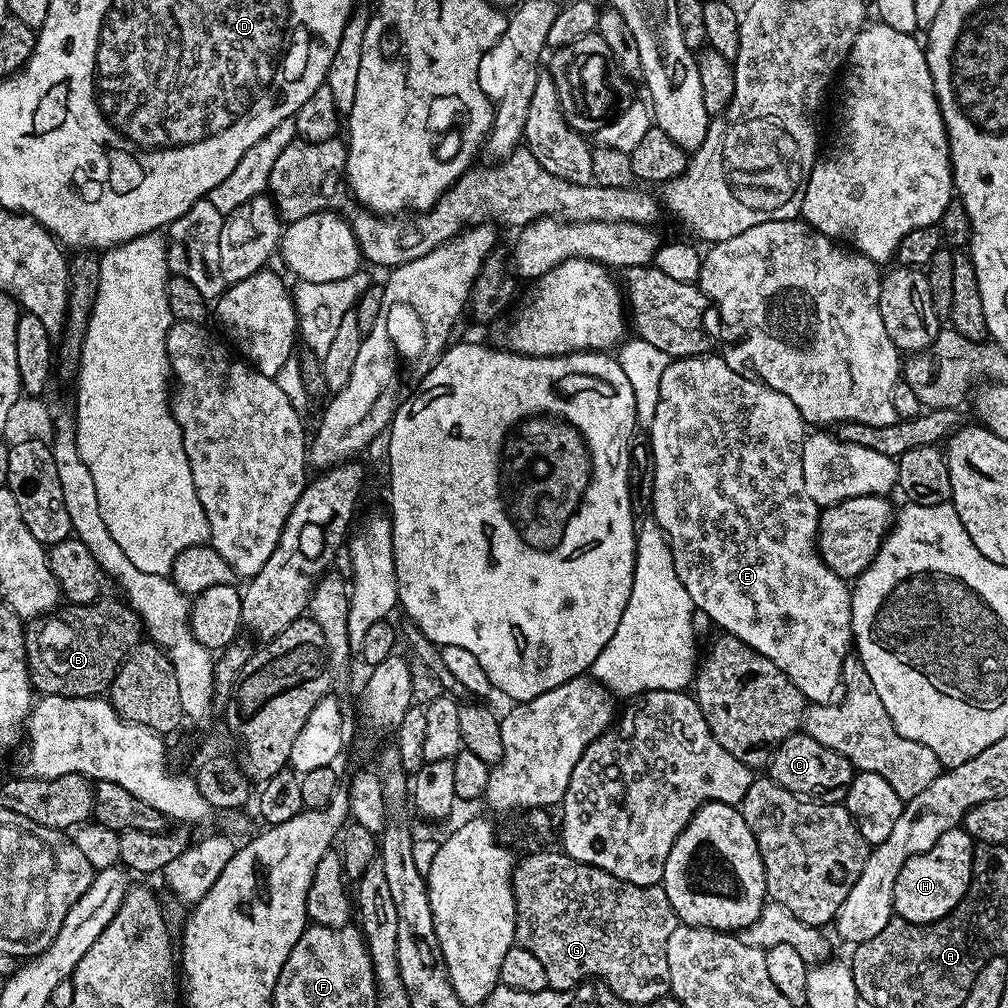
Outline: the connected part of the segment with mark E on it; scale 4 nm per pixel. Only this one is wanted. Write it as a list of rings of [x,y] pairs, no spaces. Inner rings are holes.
[[[705,354],[702,356],[681,356],[673,359],[666,366],[666,374],[662,374],[662,382],[658,386],[658,406],[654,410],[654,422],[650,425],[650,447],[652,450],[652,469],[654,470],[654,486],[650,505],[651,519],[668,539],[674,558],[674,570],[678,570],[678,578],[682,578],[682,586],[686,586],[686,594],[690,594],[693,609],[697,613],[705,612],[720,627],[721,633],[736,636],[746,646],[750,646],[758,654],[770,658],[798,690],[802,690],[805,701],[812,704],[829,703],[837,695],[842,684],[844,659],[853,651],[852,639],[852,593],[846,581],[834,574],[830,566],[826,566],[818,551],[818,533],[820,531],[821,505],[806,494],[806,478],[802,478],[802,450],[806,439],[806,421],[778,390],[768,384],[735,372],[720,356]]]

